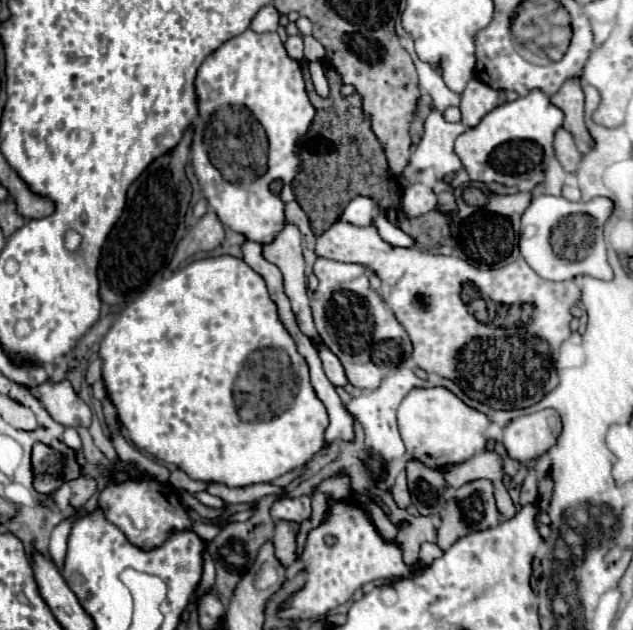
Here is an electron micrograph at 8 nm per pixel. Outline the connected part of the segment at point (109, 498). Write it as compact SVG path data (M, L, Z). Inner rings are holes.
M99 466L99 474L107 478L107 484L99 492L99 500L97 500L101 512L109 522L119 526L127 536L127 540L137 548L143 550L159 548L173 532L193 530L193 520L189 518L187 508L181 504L179 490L175 492L171 484L163 484L155 478L145 478L145 476L117 482L115 472L105 466Z

